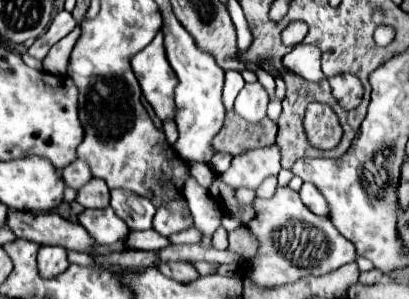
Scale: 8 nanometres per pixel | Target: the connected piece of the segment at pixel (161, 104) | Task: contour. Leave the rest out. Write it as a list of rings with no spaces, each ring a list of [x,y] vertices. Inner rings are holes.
[[[163,33],[141,49],[131,59],[133,71],[139,79],[143,95],[153,105],[157,117],[161,121],[175,119],[175,73],[171,73],[171,65],[167,65],[165,49],[163,49]]]

